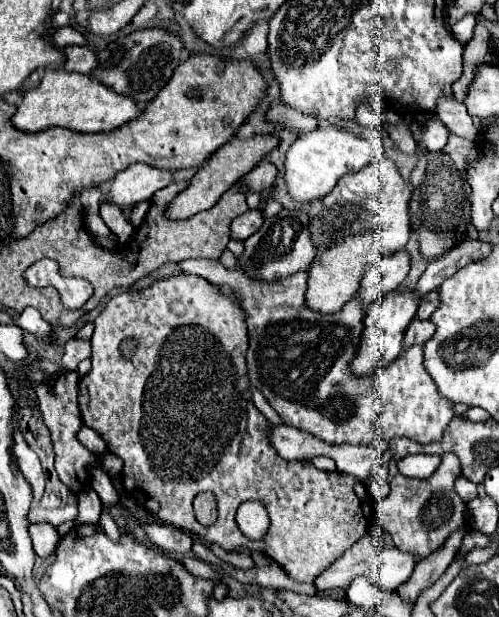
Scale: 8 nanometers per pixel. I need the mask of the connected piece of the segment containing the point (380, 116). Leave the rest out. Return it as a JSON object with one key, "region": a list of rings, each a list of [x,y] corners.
{"region":[[[359,100],[357,108],[355,108],[355,118],[357,118],[357,122],[363,124],[363,126],[385,126],[385,128],[387,128],[385,112],[373,110],[365,100]]]}

